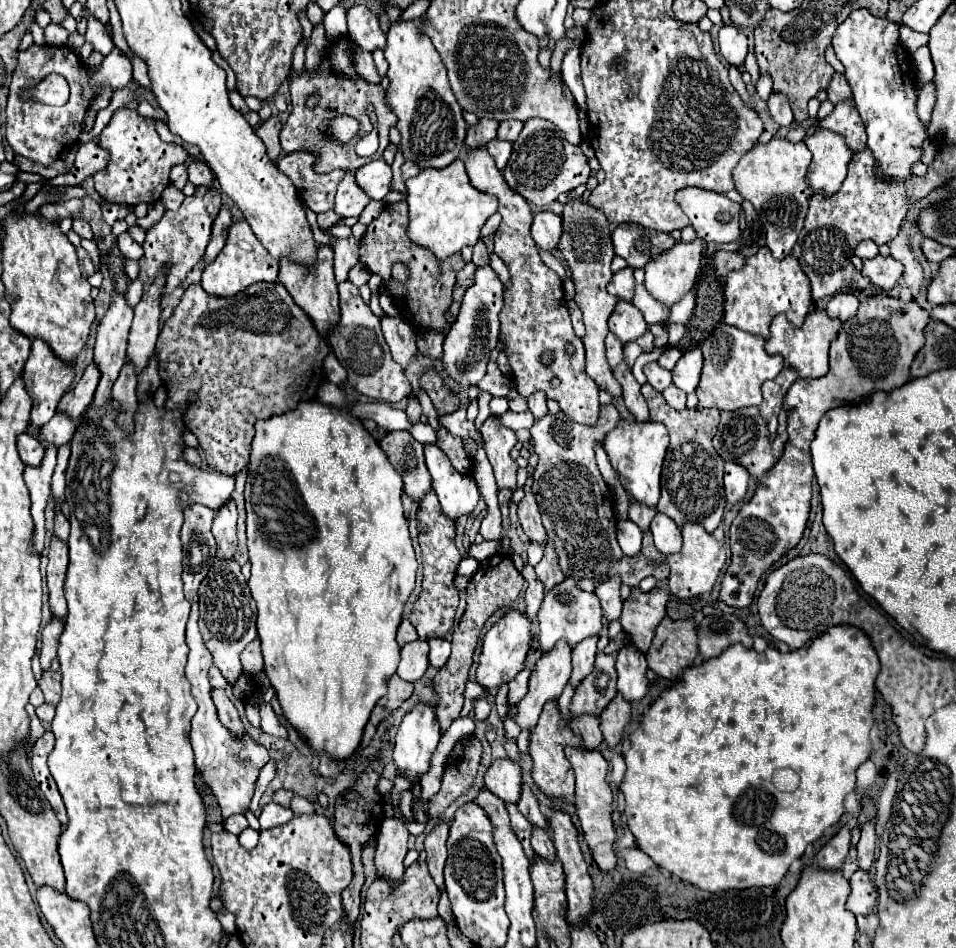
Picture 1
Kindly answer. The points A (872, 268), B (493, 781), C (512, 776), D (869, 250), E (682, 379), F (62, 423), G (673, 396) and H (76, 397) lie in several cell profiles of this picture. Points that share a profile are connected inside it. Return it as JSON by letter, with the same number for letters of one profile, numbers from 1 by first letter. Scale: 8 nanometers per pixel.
{"A":1,"B":2,"C":2,"D":3,"E":4,"F":5,"G":6,"H":7}

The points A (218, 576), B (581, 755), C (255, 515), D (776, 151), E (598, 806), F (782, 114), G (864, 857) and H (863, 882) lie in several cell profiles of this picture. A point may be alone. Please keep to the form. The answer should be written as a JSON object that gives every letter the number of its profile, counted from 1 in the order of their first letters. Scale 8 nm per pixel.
{"A":1,"B":2,"C":3,"D":4,"E":2,"F":5,"G":6,"H":7}

